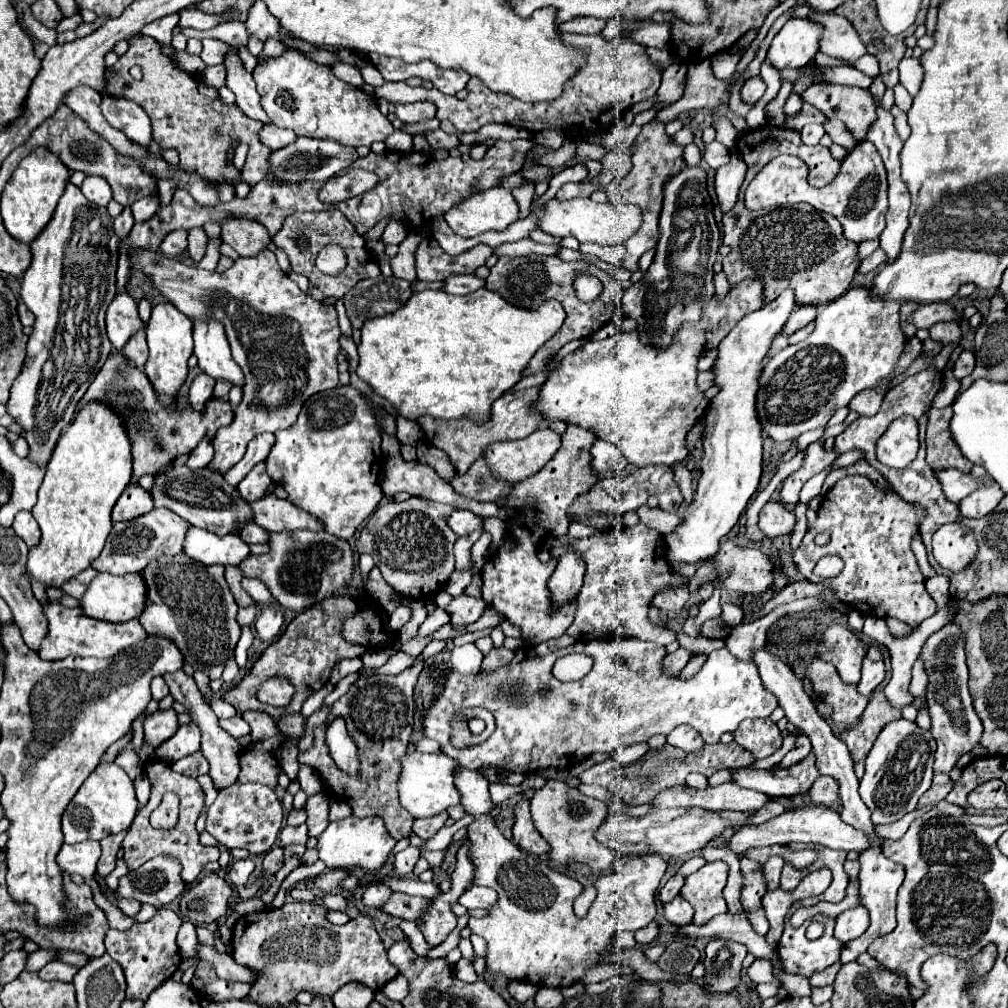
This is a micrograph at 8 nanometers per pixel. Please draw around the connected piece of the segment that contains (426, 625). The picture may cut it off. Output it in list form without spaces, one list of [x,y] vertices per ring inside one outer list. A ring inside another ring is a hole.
[[[436,609],[436,611],[434,611],[434,613],[430,613],[430,615],[426,617],[426,621],[420,625],[420,631],[418,631],[418,635],[420,635],[420,637],[432,635],[436,629],[440,629],[442,625],[446,625],[448,621],[450,621],[448,613],[446,613],[444,609]]]

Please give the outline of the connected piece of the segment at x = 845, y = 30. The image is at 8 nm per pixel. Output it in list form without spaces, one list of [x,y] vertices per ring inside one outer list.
[[[812,13],[810,19],[824,25],[820,51],[828,57],[852,67],[856,59],[866,55],[864,41],[846,17],[834,17],[834,13]]]

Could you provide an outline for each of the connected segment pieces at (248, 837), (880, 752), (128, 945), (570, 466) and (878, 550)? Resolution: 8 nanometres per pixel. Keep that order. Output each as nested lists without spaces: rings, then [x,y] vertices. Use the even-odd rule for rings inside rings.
[[[236,781],[232,787],[218,791],[216,801],[208,809],[206,831],[212,833],[218,839],[218,843],[226,849],[242,847],[248,849],[250,853],[266,853],[278,839],[282,817],[284,817],[282,803],[270,787],[264,787],[262,783]]]
[[[896,719],[880,731],[866,755],[866,773],[860,779],[860,797],[872,811],[874,825],[894,823],[916,809],[918,799],[932,785],[932,755],[936,755],[936,739],[914,721]]]
[[[162,907],[156,911],[156,915],[150,921],[134,923],[126,931],[108,929],[106,933],[106,951],[108,955],[118,961],[124,969],[126,983],[128,983],[128,999],[146,999],[158,985],[160,977],[172,977],[178,969],[182,957],[178,953],[176,935],[182,925],[182,919],[168,907]]]
[[[574,423],[566,425],[566,431],[562,433],[562,447],[558,449],[558,453],[554,455],[554,459],[540,469],[536,475],[524,479],[522,483],[518,483],[508,501],[506,507],[520,507],[520,503],[528,503],[528,507],[536,507],[536,519],[540,519],[540,527],[544,527],[550,535],[554,537],[564,537],[570,525],[570,519],[566,515],[570,503],[582,495],[588,493],[592,489],[592,485],[598,481],[596,473],[590,471],[590,447],[594,445],[598,437],[592,435],[592,431],[576,427]]]
[[[850,475],[840,479],[826,493],[818,509],[818,519],[804,535],[792,559],[808,581],[830,583],[838,599],[852,609],[870,617],[894,617],[910,627],[918,627],[936,613],[936,603],[924,589],[924,577],[910,547],[920,531],[922,519],[924,509],[920,505],[904,501],[896,491],[876,487],[868,477]],[[818,533],[830,533],[830,541],[826,545],[816,545],[814,537]],[[824,555],[836,555],[844,561],[844,571],[838,577],[818,579],[814,575],[814,565]]]

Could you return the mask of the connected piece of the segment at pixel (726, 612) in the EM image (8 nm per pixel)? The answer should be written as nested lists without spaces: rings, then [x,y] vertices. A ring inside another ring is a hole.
[[[723,604],[721,618],[730,627],[736,627],[743,620],[744,612],[742,609],[736,609],[734,604]]]

